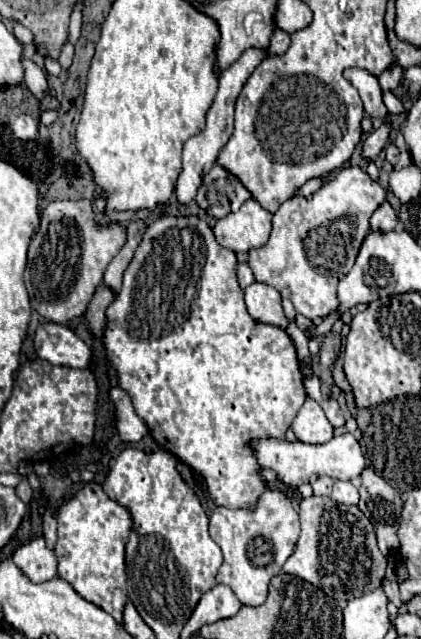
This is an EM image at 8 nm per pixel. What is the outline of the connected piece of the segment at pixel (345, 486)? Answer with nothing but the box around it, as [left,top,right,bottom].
[330,481,360,505]

